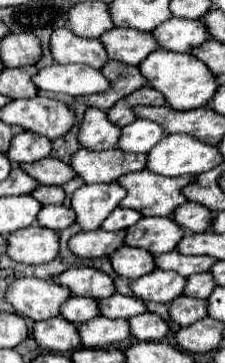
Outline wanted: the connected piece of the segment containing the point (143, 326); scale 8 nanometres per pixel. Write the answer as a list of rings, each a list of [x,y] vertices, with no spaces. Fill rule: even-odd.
[[[142,313],[138,317],[130,317],[130,331],[136,341],[160,341],[168,335],[168,323],[156,313]]]

